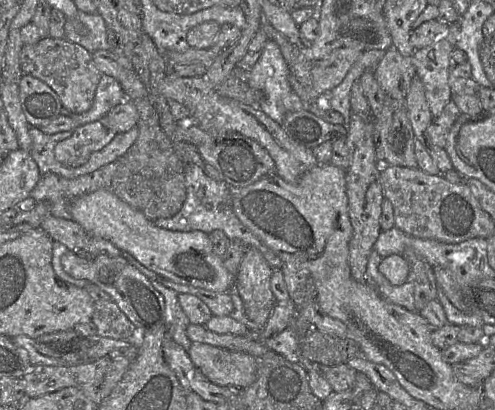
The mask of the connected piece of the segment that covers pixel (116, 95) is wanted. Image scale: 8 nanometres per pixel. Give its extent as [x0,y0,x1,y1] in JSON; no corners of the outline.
[61,74,126,126]

